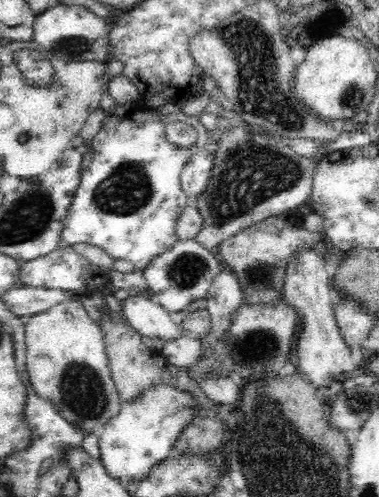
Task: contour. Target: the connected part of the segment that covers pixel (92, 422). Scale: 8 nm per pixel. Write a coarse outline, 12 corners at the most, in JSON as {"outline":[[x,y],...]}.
{"outline":[[79,299],[25,317],[34,391],[100,436],[121,402]]}

